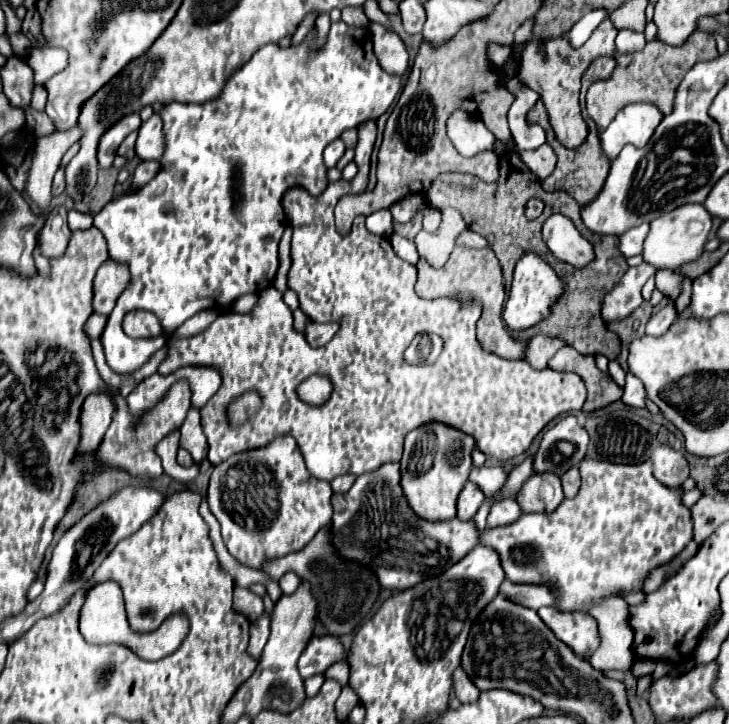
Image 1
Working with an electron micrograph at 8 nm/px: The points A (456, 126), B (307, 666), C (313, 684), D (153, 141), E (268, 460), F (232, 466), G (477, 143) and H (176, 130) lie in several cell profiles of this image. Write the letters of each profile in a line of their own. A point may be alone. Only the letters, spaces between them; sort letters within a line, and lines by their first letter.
A G
B
C
D
E F
H

